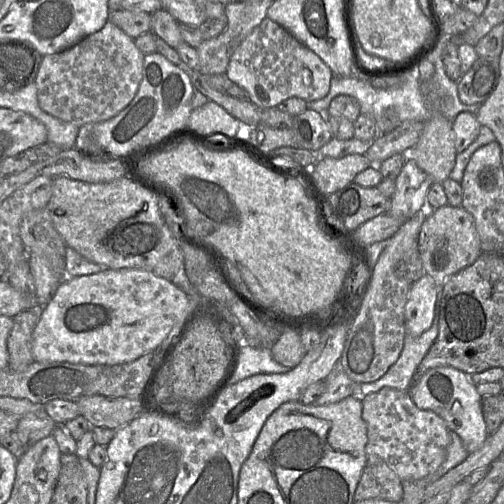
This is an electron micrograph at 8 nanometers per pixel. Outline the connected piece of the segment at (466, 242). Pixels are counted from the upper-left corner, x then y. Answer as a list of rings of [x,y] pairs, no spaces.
[[[450,205],[430,211],[419,232],[418,251],[425,273],[431,276],[437,287],[443,287],[446,280],[453,274],[472,265],[481,255],[480,239],[475,227],[473,216],[462,206]]]

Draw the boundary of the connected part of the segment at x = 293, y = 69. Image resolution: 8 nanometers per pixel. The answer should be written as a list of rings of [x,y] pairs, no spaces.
[[[268,17],[255,27],[234,51],[225,74],[231,81],[246,90],[250,101],[262,109],[277,108],[284,100],[293,97],[301,98],[306,102],[320,100],[328,94],[333,77],[331,69],[317,54]]]

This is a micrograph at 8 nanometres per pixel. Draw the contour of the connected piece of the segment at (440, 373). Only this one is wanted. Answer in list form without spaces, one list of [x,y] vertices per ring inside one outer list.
[[[450,366],[433,368],[416,377],[410,395],[419,409],[432,411],[441,417],[449,430],[460,437],[469,454],[483,446],[489,433],[483,417],[482,396],[477,392],[470,375]]]

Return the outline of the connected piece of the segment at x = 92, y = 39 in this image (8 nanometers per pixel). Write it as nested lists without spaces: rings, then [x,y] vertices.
[[[108,20],[100,30],[70,47],[42,56],[35,78],[39,106],[46,113],[62,121],[78,125],[110,119],[134,98],[142,79],[143,59],[144,54],[137,48],[134,39]]]

